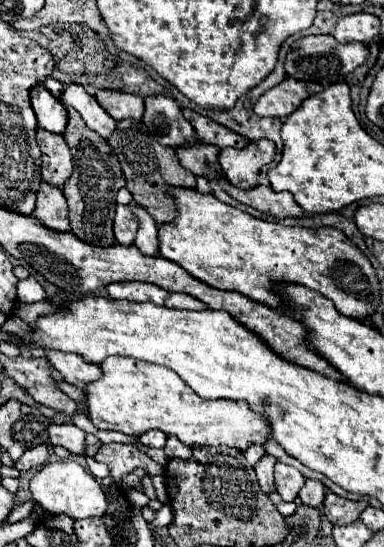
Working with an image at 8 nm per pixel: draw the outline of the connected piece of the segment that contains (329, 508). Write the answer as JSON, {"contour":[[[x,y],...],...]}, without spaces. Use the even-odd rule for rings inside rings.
{"contour":[[[326,492],[324,498],[324,514],[332,524],[350,524],[360,518],[360,512],[368,506],[366,500],[346,500],[336,496],[334,492]]]}

